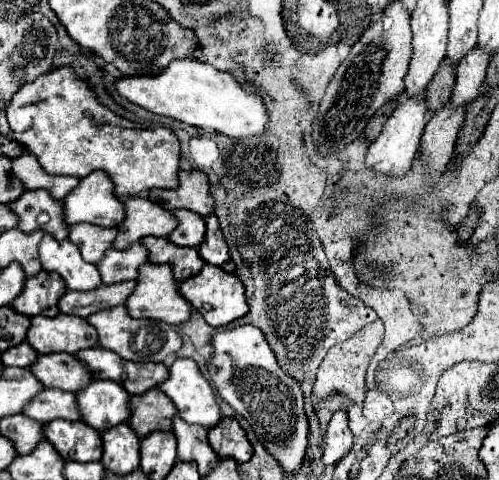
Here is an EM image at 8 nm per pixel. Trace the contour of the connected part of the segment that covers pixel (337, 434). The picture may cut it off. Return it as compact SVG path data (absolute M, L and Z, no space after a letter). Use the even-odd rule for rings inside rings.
M338 410L330 424L328 424L328 432L324 438L324 456L322 462L324 464L336 464L342 456L346 456L352 448L352 432L348 428L348 414L344 410Z

